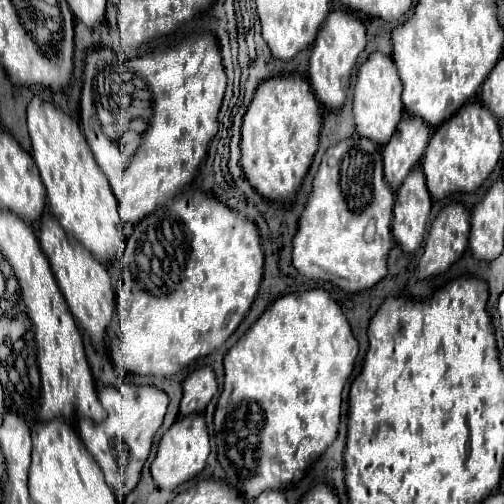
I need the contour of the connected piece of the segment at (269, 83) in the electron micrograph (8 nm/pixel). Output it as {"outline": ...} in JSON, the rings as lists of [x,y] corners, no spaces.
{"outline":[[[275,76],[265,80],[241,126],[241,168],[249,184],[269,200],[289,202],[301,186],[319,144],[321,106],[307,80],[299,76]]]}

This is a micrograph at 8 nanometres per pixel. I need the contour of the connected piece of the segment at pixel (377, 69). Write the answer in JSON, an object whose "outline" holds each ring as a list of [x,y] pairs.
{"outline":[[[373,52],[359,66],[357,82],[353,88],[353,118],[357,134],[377,144],[385,144],[397,130],[401,116],[403,116],[403,102],[401,102],[401,80],[397,68],[389,56]]]}

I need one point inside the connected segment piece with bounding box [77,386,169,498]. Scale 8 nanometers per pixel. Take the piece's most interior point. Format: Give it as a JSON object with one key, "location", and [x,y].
{"location":[121,443]}

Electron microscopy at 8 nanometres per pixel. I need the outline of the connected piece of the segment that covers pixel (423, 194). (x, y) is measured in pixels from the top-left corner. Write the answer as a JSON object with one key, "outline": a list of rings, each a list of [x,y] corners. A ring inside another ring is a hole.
{"outline":[[[415,166],[409,178],[397,190],[393,208],[393,236],[403,252],[415,252],[425,236],[425,224],[431,212],[431,196],[425,186],[425,176],[421,168]]]}

